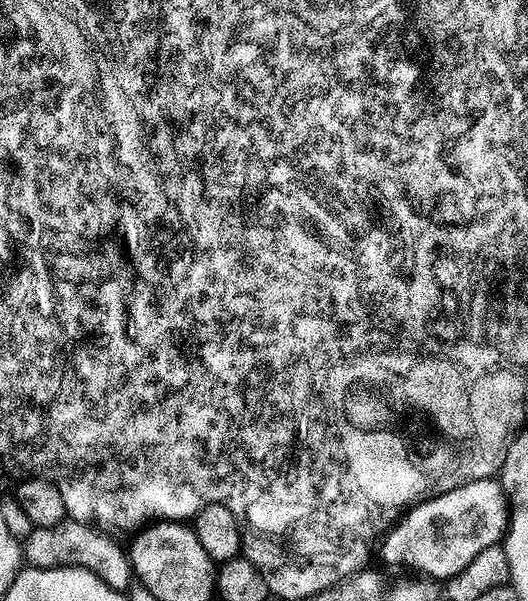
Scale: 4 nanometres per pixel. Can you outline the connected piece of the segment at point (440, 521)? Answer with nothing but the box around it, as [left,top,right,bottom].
[380,477,509,580]

